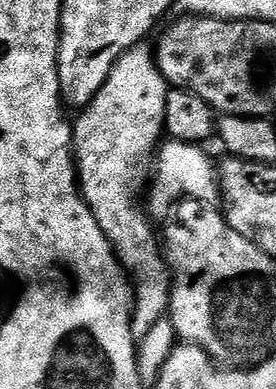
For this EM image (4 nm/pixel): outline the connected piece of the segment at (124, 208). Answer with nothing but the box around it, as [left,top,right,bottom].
[73,44,171,341]

